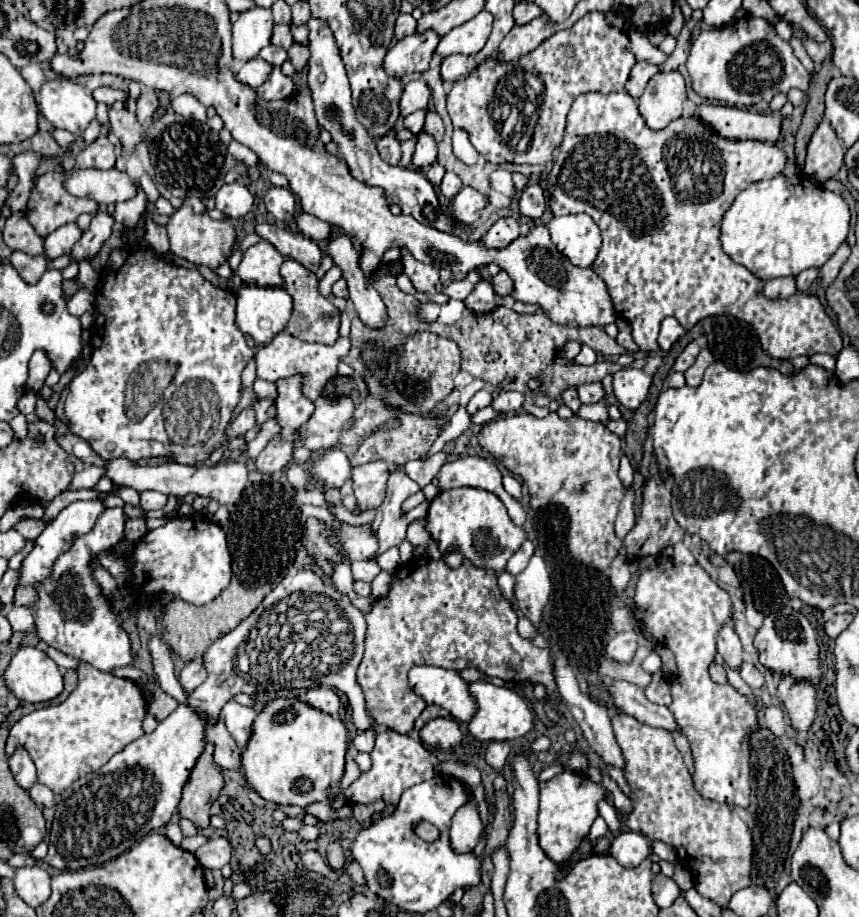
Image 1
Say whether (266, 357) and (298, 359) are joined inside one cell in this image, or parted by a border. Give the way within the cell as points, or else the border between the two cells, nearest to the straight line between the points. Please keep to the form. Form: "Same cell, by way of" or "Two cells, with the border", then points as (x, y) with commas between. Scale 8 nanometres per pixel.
Same cell, by way of (282, 360)

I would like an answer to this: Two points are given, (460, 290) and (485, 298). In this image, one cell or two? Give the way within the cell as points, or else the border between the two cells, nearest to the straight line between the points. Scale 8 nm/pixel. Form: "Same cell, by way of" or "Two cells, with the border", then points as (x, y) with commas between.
Two cells, with the border (464, 301), (481, 277)

